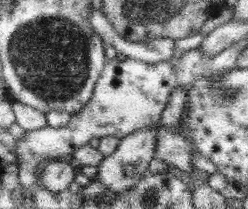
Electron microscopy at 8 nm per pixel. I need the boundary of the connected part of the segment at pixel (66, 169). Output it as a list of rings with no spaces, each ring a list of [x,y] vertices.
[[[66,158],[50,160],[38,170],[42,185],[52,193],[66,190],[76,174],[77,165]]]

